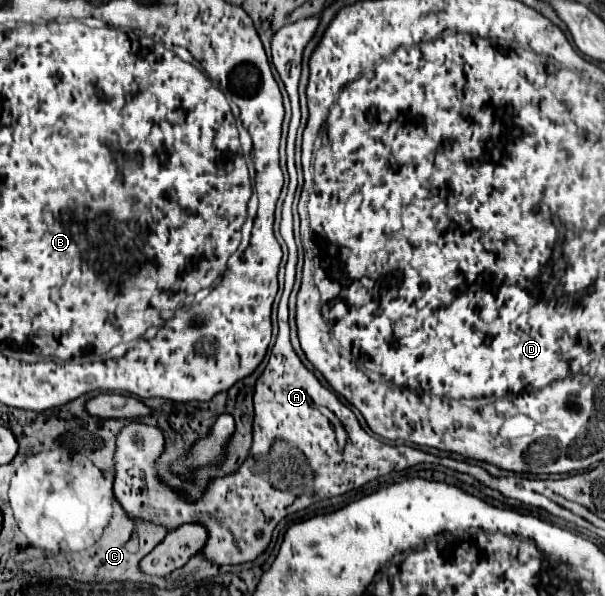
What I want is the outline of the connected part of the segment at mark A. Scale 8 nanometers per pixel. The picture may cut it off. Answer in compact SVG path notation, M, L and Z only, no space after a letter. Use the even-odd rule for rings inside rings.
M308 17L296 21L292 25L282 27L274 37L282 39L276 41L274 47L272 37L272 63L280 73L286 91L292 101L292 121L288 131L288 195L282 207L282 223L280 235L288 245L288 263L286 263L286 285L278 307L278 337L270 353L270 361L264 373L256 381L254 393L254 429L252 429L252 447L246 461L230 475L210 479L202 497L198 501L188 501L176 489L166 485L156 471L158 457L164 453L164 435L160 429L144 425L144 423L130 423L118 435L118 451L116 451L116 481L114 481L114 495L122 503L124 511L130 517L140 517L144 521L152 521L158 525L166 525L170 531L190 523L200 521L208 529L208 543L204 547L204 555L218 565L236 565L244 561L254 561L270 543L274 527L280 523L282 517L288 513L296 513L306 509L314 501L328 499L334 495L342 495L346 491L358 489L364 483L382 477L392 471L402 471L406 467L418 463L440 463L444 467L470 473L482 483L492 489L498 489L506 497L516 497L516 489L526 487L524 477L494 477L480 465L470 465L466 461L456 461L450 457L436 457L422 449L414 449L408 445L386 445L376 437L368 435L356 415L338 401L338 397L328 391L316 377L310 373L304 363L296 357L290 345L290 327L288 327L288 295L294 285L296 273L296 243L292 235L292 199L296 191L296 167L294 167L294 141L296 131L300 125L300 105L298 105L298 77L300 77L300 63L302 53L308 41L314 37L320 19ZM324 409L332 411L346 427L348 443L340 451L336 443L334 425L322 413Z

